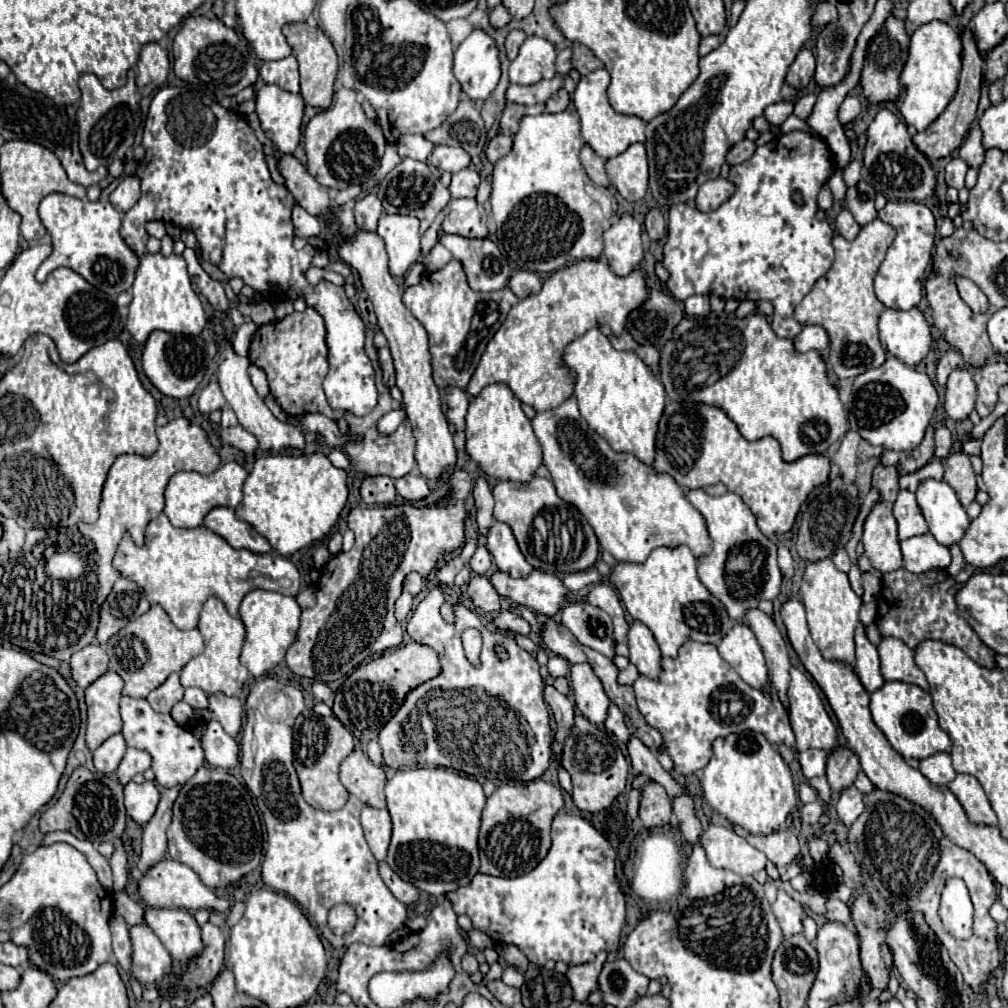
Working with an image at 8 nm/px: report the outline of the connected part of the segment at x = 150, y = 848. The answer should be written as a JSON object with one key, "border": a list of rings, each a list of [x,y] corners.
{"border":[[[175,785],[173,789],[163,789],[159,805],[155,815],[151,817],[151,821],[147,823],[145,831],[143,831],[143,851],[141,851],[141,859],[137,863],[137,867],[145,873],[153,863],[161,861],[165,851],[167,851],[167,837],[165,831],[171,823],[171,807],[179,795],[181,785]]]}

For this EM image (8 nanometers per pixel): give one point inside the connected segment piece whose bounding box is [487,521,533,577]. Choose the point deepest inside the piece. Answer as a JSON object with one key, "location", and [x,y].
{"location":[501,544]}

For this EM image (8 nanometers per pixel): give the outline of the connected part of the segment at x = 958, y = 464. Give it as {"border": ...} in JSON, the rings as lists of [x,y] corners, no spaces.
{"border":[[[951,453],[947,457],[943,481],[955,489],[963,507],[967,507],[975,499],[975,493],[977,493],[975,471],[965,453]]]}

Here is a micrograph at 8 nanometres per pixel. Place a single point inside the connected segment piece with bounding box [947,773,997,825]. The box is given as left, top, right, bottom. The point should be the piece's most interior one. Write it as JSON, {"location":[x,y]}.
{"location":[966,788]}

